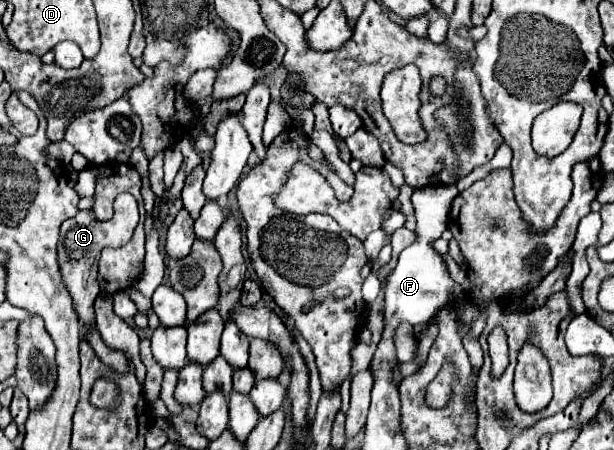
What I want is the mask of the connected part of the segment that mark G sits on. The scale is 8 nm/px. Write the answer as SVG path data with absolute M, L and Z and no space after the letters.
M122 193L117 196L113 208L113 218L106 222L97 220L93 210L81 210L77 216L67 218L61 224L61 240L59 240L59 246L57 246L61 274L63 274L65 286L71 290L71 296L73 296L79 320L81 322L89 322L89 324L95 320L93 302L95 302L97 294L101 292L99 282L97 282L97 264L99 264L101 250L105 246L119 248L121 244L125 244L127 240L131 239L134 229L139 222L138 204L131 194Z

